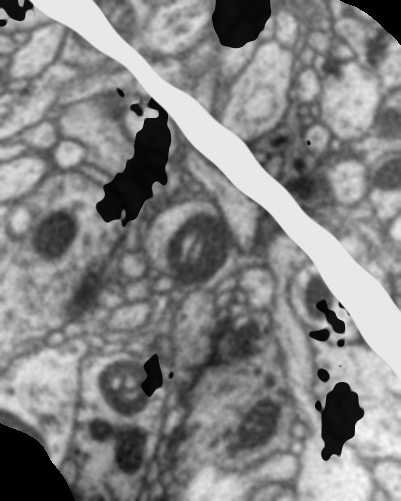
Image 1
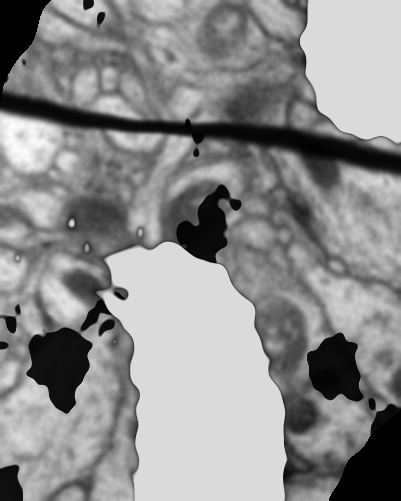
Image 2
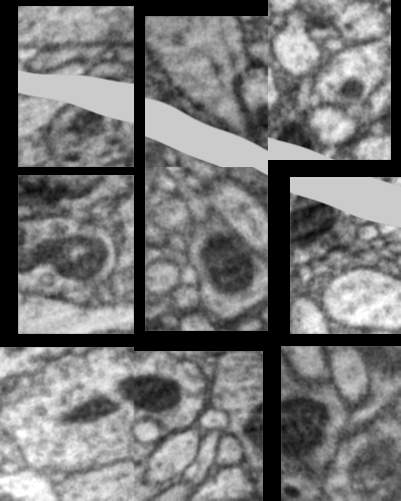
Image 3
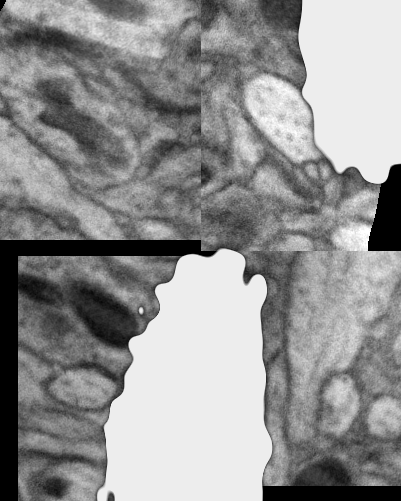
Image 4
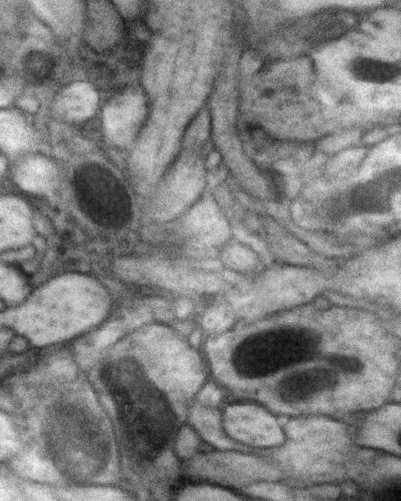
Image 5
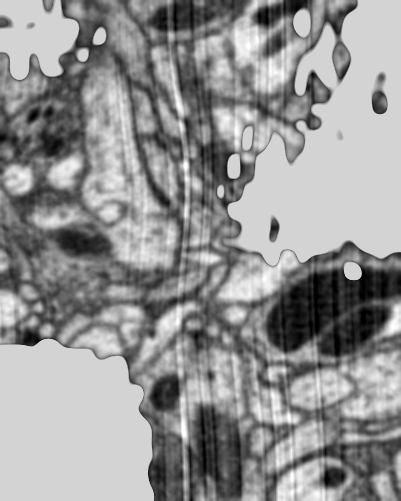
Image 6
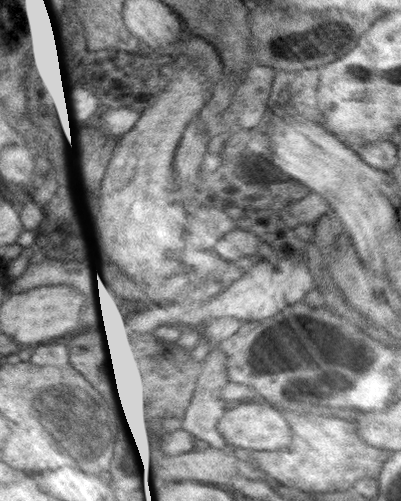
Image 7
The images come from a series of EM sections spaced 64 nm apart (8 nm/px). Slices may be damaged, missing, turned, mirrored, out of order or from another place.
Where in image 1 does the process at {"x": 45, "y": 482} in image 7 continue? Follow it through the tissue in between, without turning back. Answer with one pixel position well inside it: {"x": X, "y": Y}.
{"x": 37, "y": 54}

